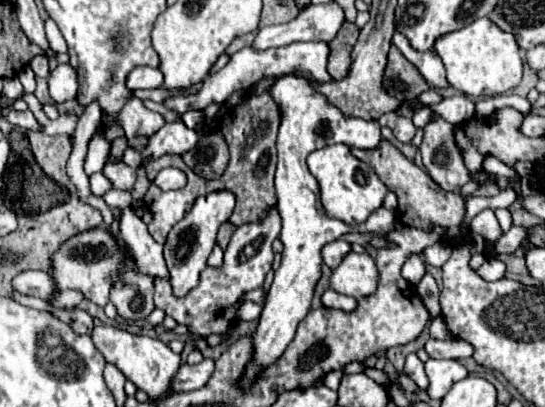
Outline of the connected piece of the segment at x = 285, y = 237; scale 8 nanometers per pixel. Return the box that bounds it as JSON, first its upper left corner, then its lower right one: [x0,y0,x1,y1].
[240,76,400,390]

